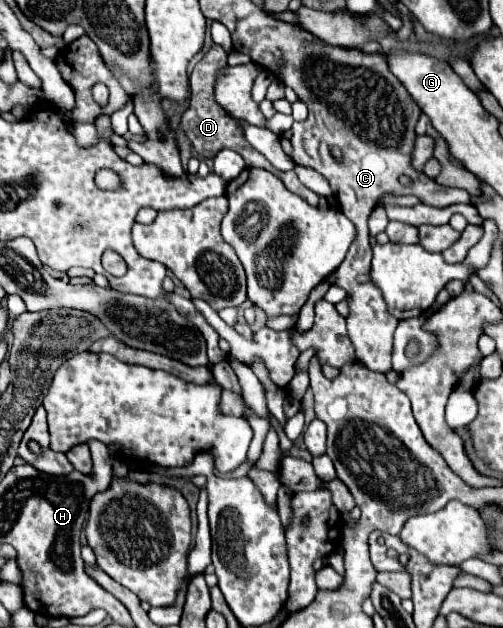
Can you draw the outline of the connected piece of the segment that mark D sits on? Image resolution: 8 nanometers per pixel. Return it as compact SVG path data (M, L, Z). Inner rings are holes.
M212 45L212 47L206 51L206 55L200 59L200 63L194 67L194 71L192 71L192 77L190 77L192 95L190 95L190 105L188 105L188 109L184 111L184 115L182 115L182 129L184 129L184 133L188 135L188 139L192 141L194 151L196 151L198 155L202 155L204 159L214 159L214 155L216 155L218 151L222 151L222 149L226 149L226 147L228 147L228 149L234 149L236 153L240 153L240 155L244 157L244 161L246 161L248 167L258 167L258 169L266 169L266 171L274 173L276 177L282 179L282 183L284 183L292 193L300 195L304 201L308 201L310 205L316 207L318 201L320 201L320 197L318 197L314 191L306 189L306 187L300 183L300 179L296 177L294 171L278 171L276 167L272 167L270 161L268 161L262 153L258 153L258 151L246 141L244 131L242 131L242 127L236 123L236 119L228 117L228 113L224 113L224 109L214 101L214 77L216 77L216 71L218 71L220 67L226 67L226 65L228 65L226 61L228 61L226 51L224 51L220 45Z

